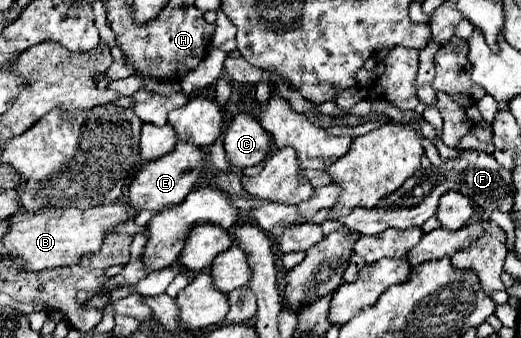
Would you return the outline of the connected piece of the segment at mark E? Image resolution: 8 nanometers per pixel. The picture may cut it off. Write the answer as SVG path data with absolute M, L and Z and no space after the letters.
M176 143L174 151L162 155L156 161L148 161L142 165L142 169L138 171L138 175L134 177L134 181L130 183L130 193L128 193L128 201L132 207L140 207L140 209L152 209L152 211L160 211L164 207L176 205L180 203L192 189L194 183L204 175L204 163L206 163L206 153L200 147L192 147L192 143Z

